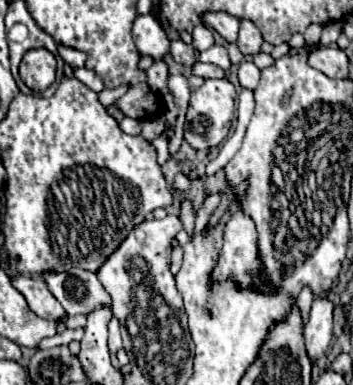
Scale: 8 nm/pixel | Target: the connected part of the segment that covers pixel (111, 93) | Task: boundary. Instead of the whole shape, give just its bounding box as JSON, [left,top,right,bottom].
[98,87,126,107]

